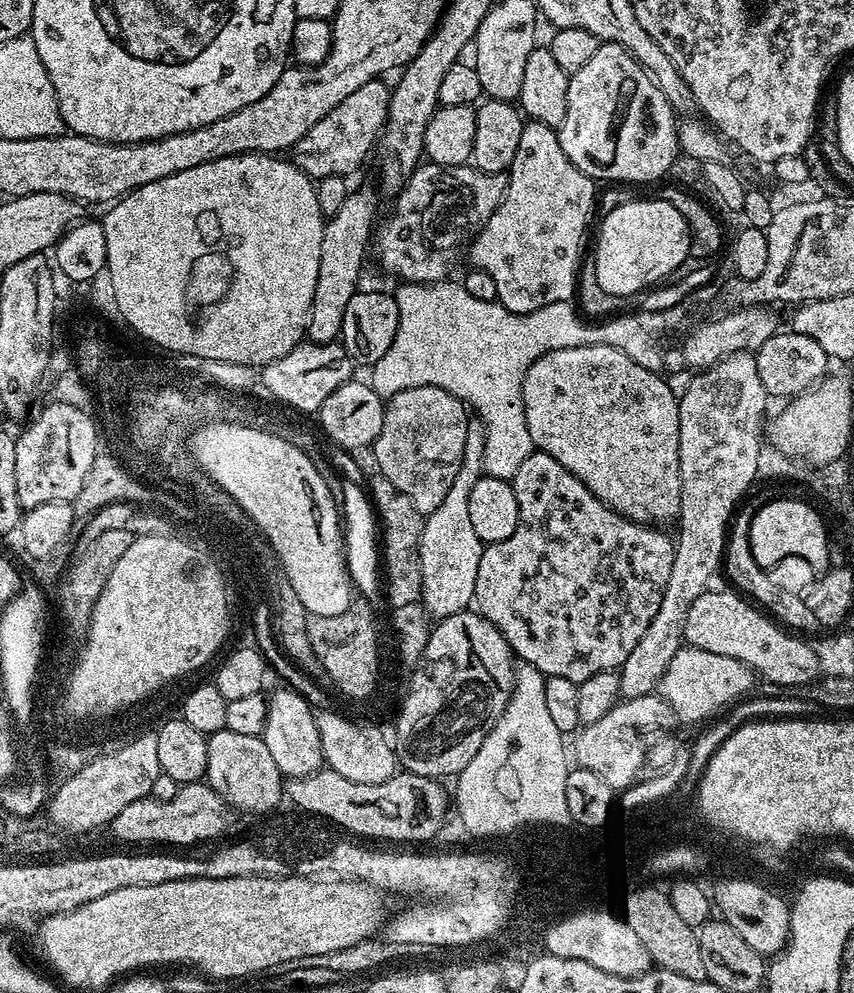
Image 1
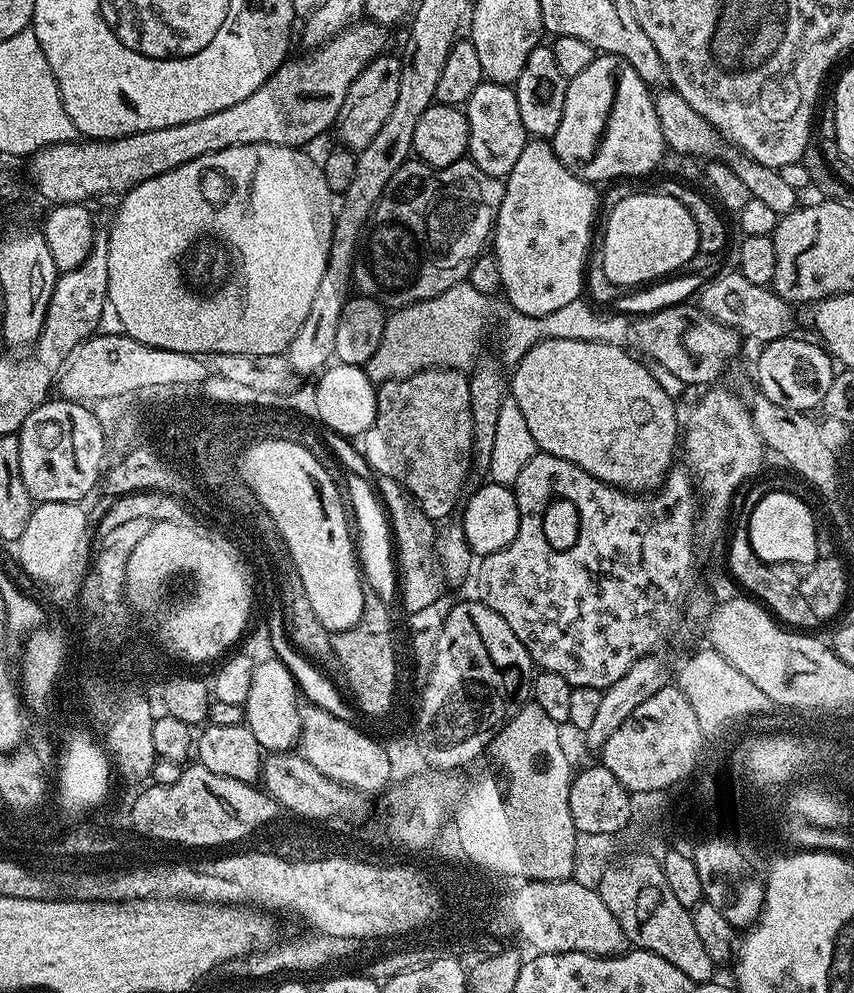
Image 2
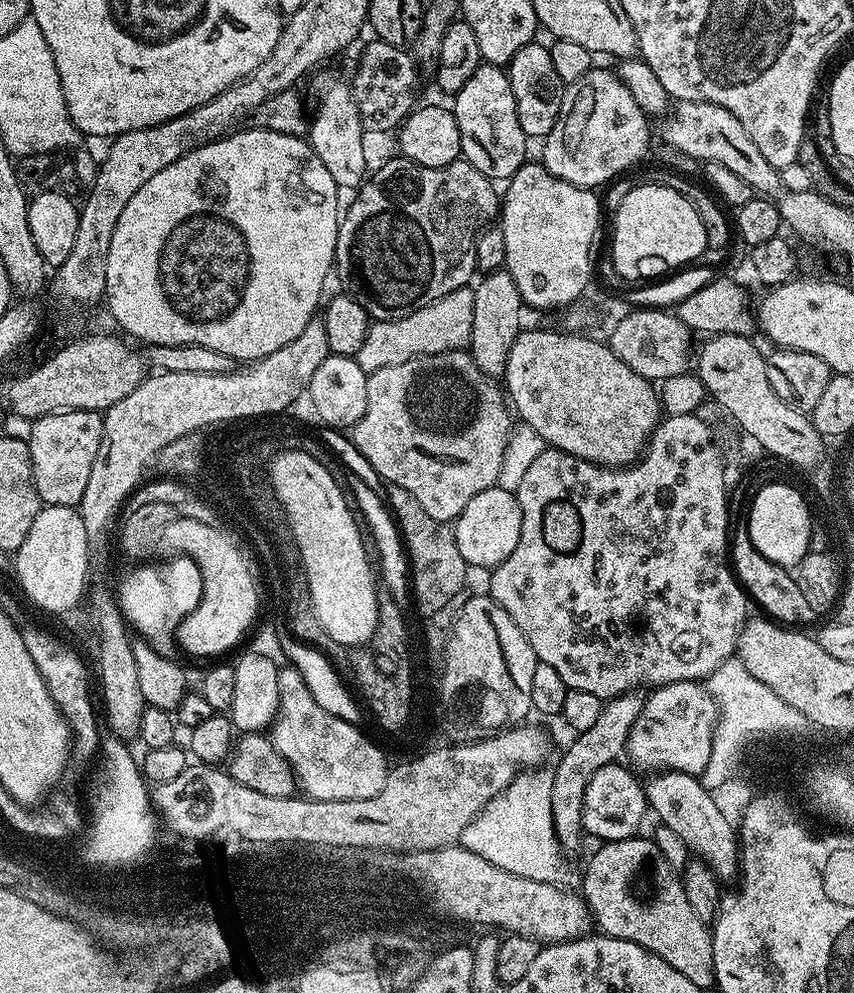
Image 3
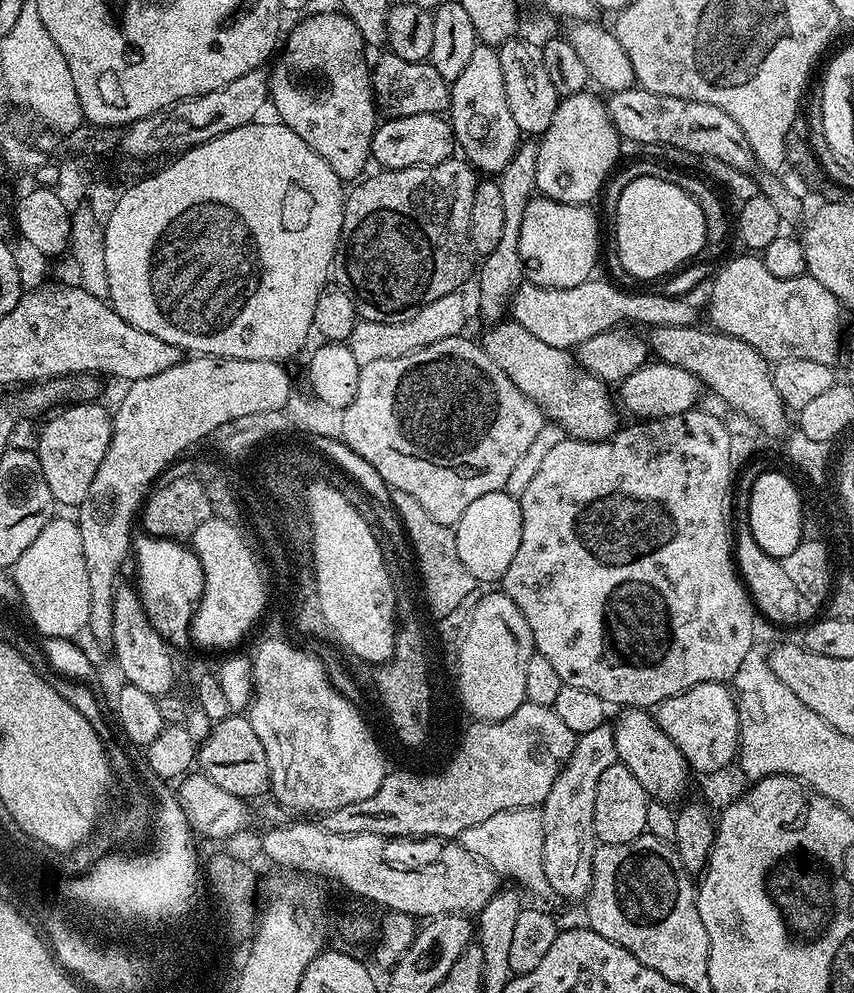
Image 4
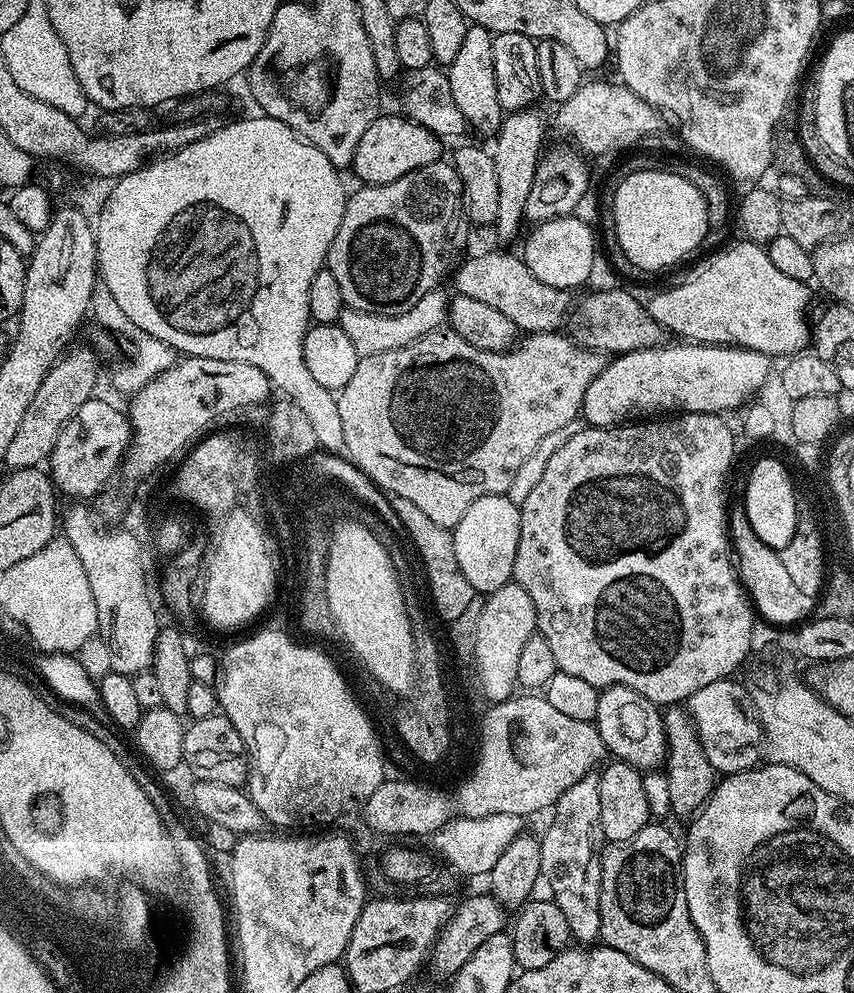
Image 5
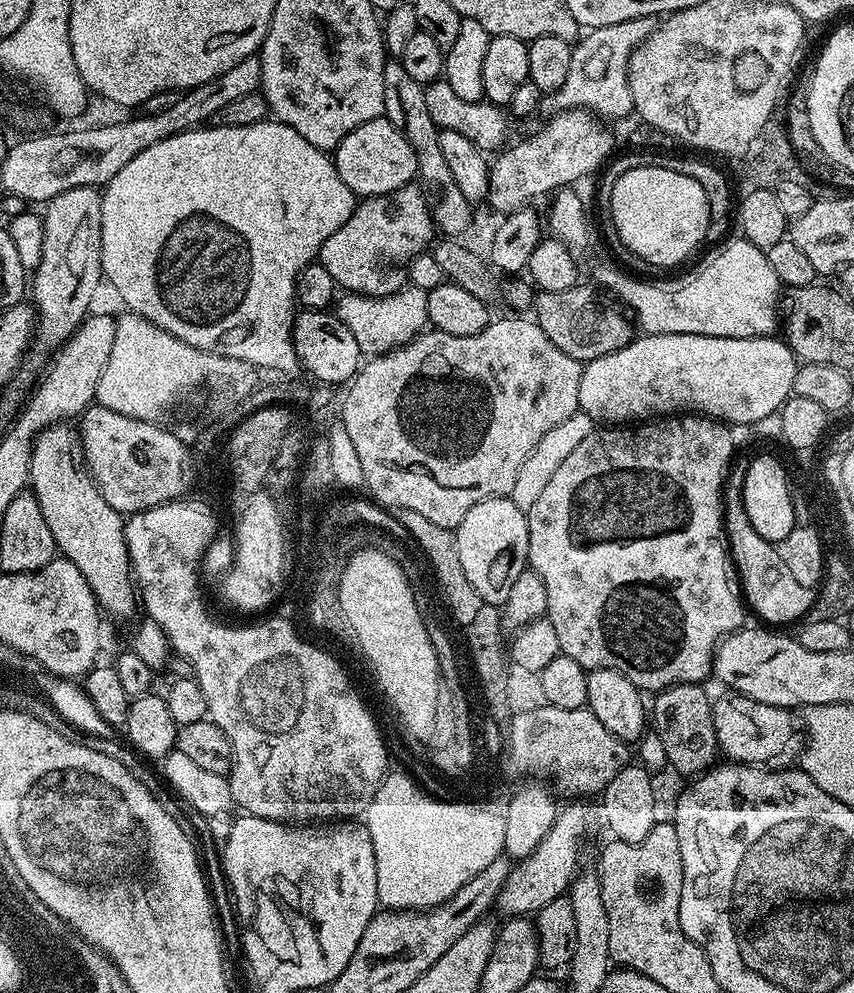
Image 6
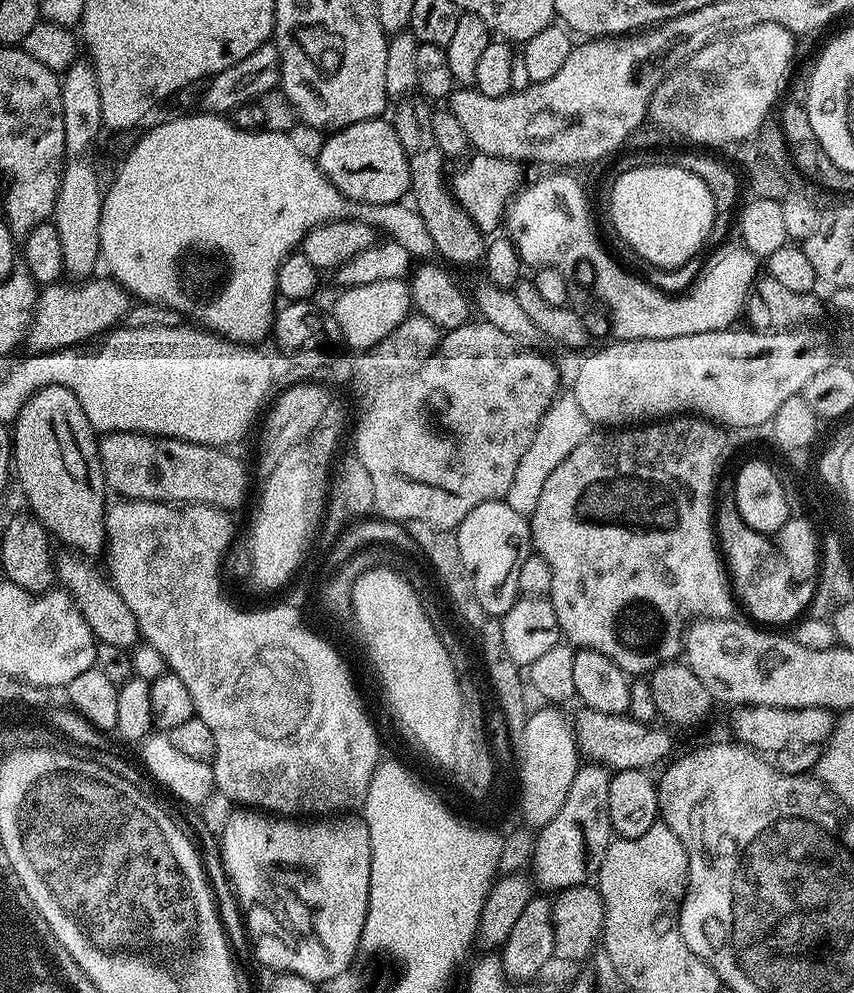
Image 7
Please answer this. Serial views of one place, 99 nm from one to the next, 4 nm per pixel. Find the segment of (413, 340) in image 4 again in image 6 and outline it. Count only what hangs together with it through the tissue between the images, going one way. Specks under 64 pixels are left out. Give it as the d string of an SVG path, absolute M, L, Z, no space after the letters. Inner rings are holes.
M405 286L393 296L344 294L339 300L334 308L335 315L344 321L346 330L354 334L354 342L358 342L361 353L368 358L408 344L429 327L428 293L420 288Z

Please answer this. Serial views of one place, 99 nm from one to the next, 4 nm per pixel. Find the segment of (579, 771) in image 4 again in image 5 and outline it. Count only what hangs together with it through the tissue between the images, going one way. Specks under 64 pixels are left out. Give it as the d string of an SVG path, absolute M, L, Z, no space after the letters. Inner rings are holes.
M583 776L550 809L552 828L539 837L540 875L546 881L550 898L562 910L572 940L580 946L592 946L602 930L602 866L600 853L606 843L602 834L602 805L598 799L600 777Z

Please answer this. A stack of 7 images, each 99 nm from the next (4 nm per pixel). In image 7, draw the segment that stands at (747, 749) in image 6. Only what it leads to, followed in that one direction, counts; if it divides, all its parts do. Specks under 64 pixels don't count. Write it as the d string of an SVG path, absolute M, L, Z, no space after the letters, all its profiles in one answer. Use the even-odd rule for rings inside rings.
M761 704L737 707L732 716L732 732L737 741L761 754L794 752L798 748L821 745L832 735L834 716L827 708L775 708Z

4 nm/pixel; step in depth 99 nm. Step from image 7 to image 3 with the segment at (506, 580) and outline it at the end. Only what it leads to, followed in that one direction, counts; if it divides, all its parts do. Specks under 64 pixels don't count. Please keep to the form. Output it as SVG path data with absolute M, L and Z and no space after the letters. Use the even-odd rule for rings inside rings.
M502 487L487 488L482 494L474 494L470 498L466 510L454 522L456 541L462 558L473 569L496 568L510 554L514 554L514 546L518 546L518 538L522 534L522 510L516 501L515 491Z

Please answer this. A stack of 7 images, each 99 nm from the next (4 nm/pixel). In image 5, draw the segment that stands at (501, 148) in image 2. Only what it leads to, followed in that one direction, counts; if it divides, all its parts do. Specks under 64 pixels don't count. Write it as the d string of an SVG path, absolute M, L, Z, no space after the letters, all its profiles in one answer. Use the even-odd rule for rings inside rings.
M469 23L466 30L466 39L458 49L454 62L447 65L450 94L454 94L454 103L458 110L462 110L462 118L469 129L488 138L495 137L500 131L500 124L506 113L498 102L498 86L494 82L494 46L493 33L480 24Z

